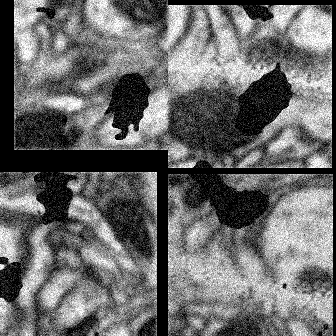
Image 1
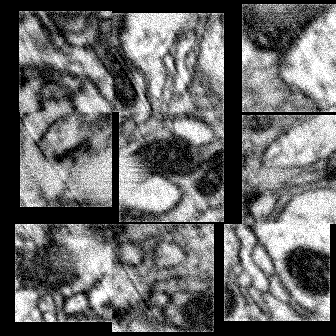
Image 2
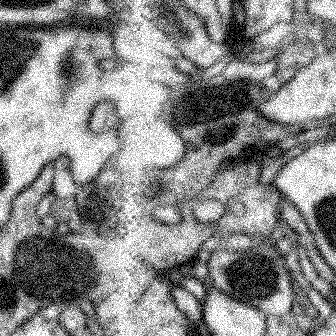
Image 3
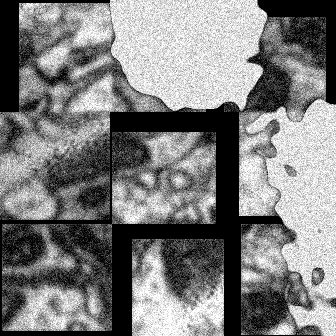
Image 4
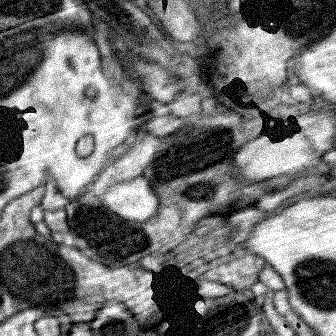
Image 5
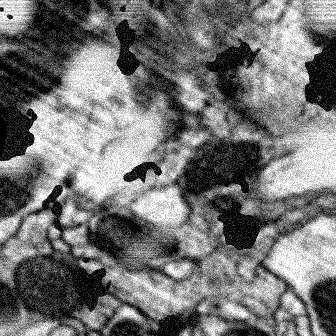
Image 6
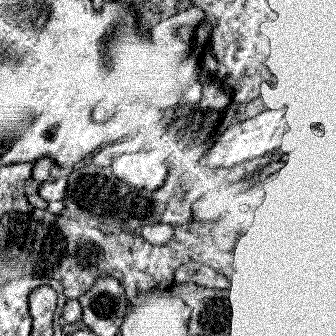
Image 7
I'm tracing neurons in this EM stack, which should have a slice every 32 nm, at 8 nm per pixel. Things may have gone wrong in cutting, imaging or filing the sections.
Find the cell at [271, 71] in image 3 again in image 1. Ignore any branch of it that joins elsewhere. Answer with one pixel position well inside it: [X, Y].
[65, 104]

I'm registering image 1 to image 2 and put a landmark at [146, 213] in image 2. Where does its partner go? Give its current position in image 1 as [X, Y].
[313, 52]

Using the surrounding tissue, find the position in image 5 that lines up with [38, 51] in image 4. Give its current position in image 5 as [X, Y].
[239, 147]

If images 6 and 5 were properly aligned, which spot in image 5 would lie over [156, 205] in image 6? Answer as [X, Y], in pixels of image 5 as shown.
[122, 197]

